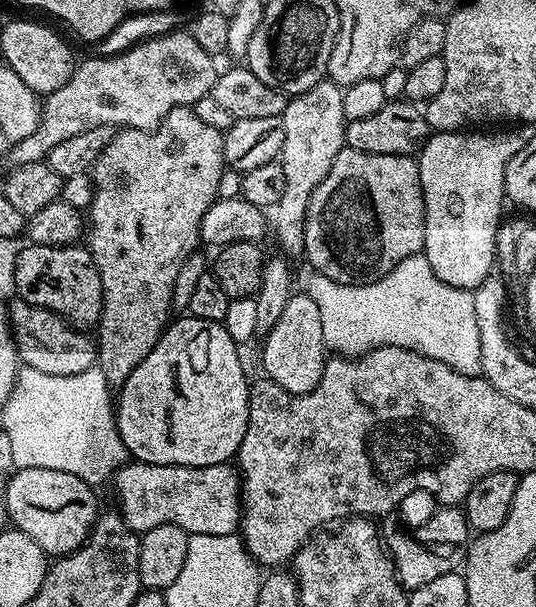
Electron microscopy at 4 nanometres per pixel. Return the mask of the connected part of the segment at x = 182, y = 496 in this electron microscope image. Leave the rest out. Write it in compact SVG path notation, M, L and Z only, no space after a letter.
M132 460L115 471L115 482L116 498L120 501L118 513L141 536L150 528L158 528L158 524L178 524L178 528L182 528L189 535L226 536L237 533L242 517L240 475L231 465L163 466Z

